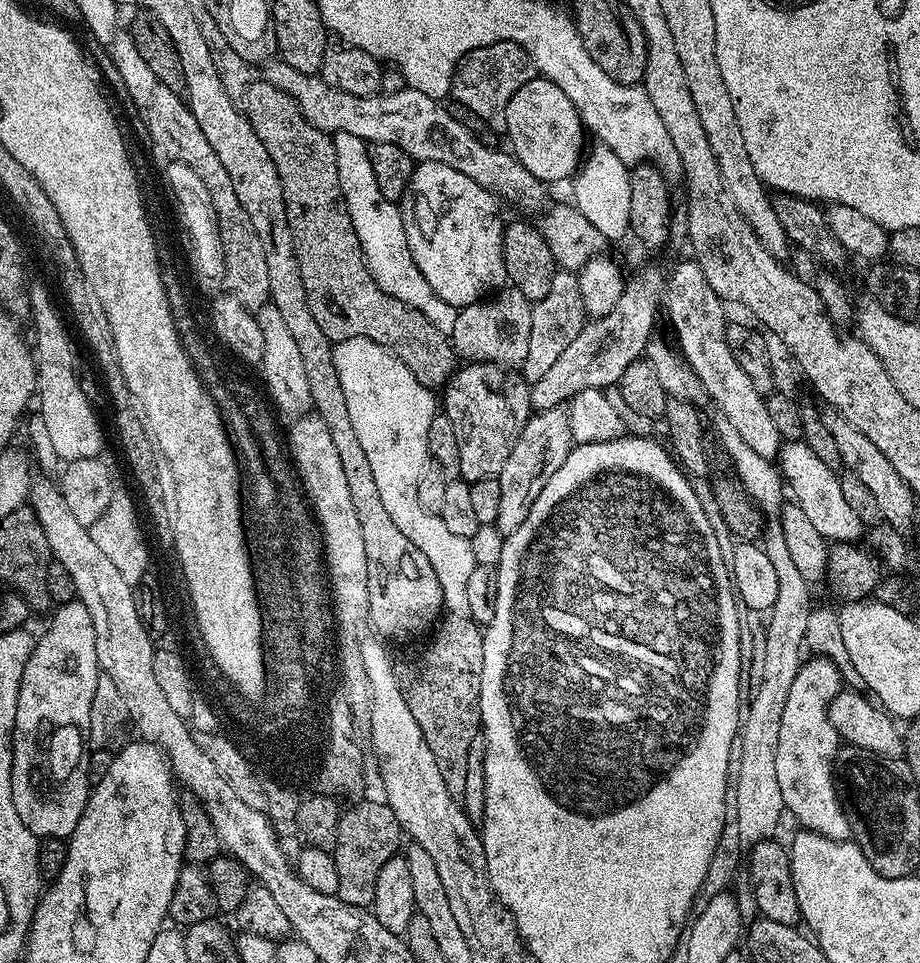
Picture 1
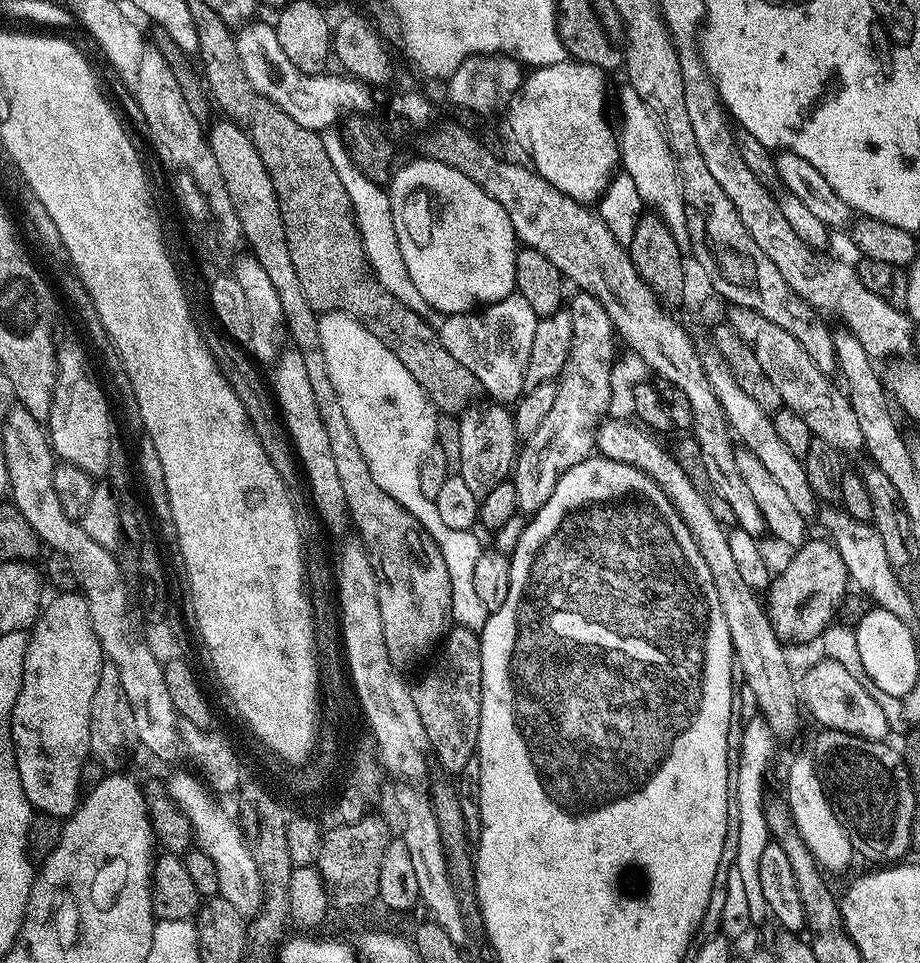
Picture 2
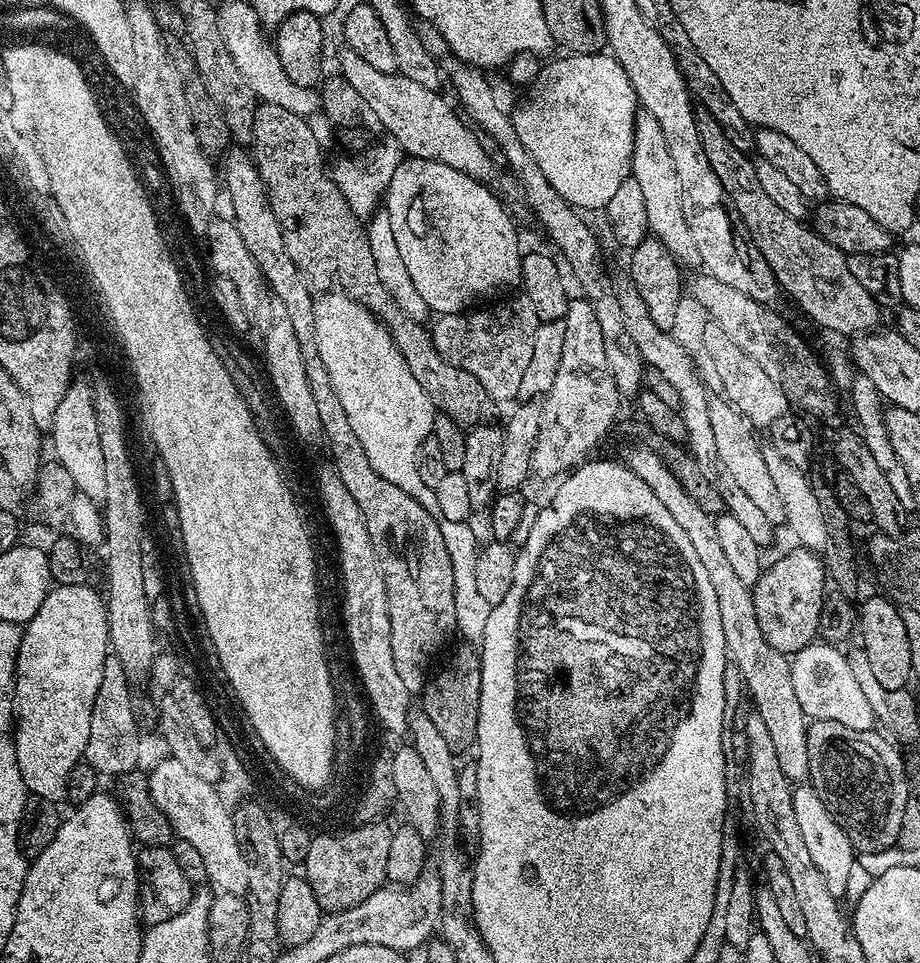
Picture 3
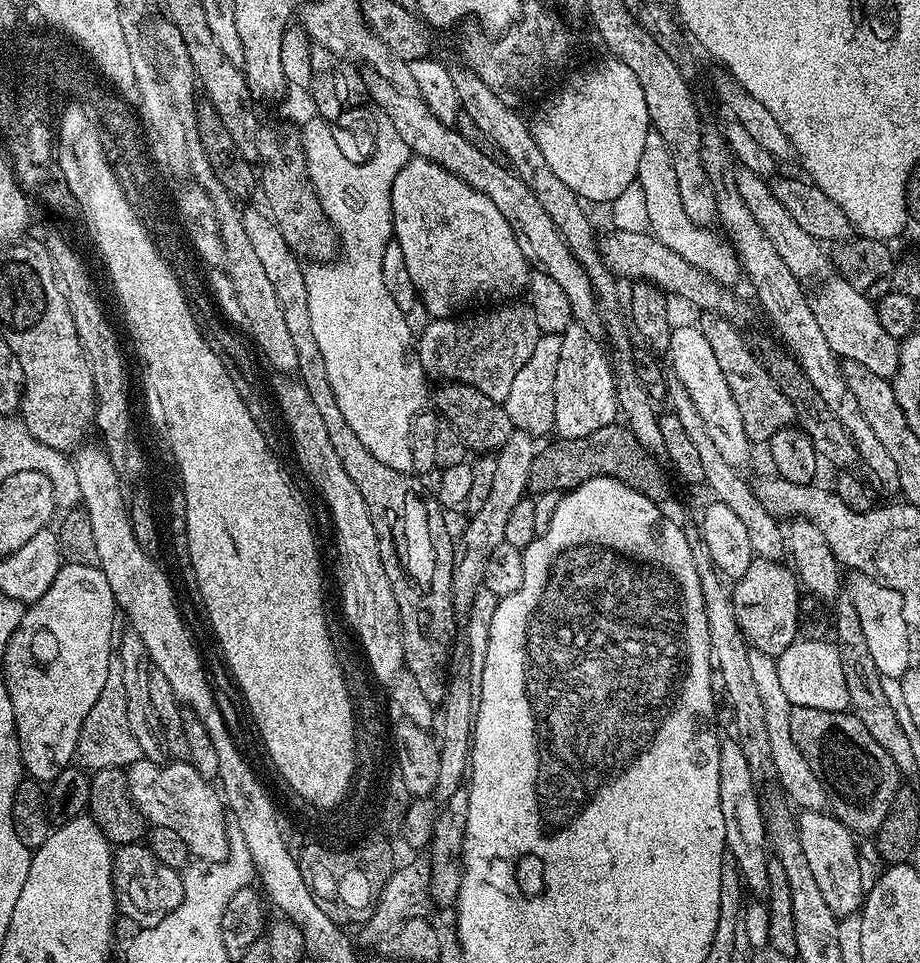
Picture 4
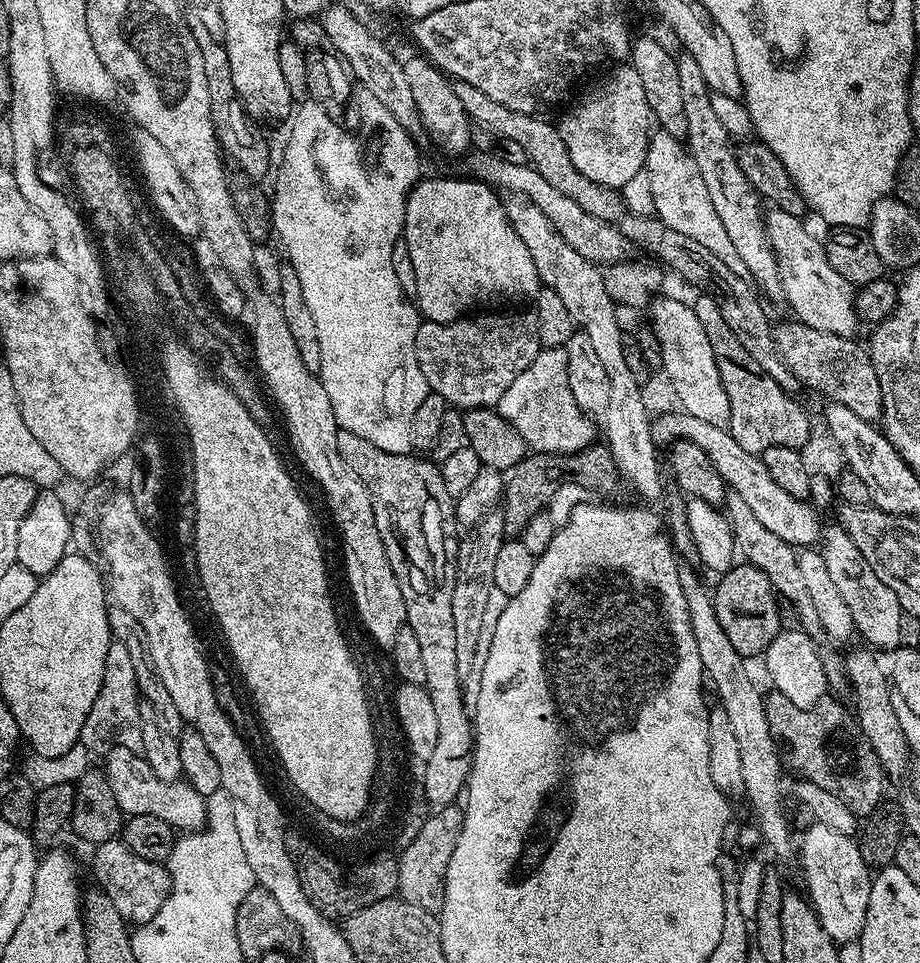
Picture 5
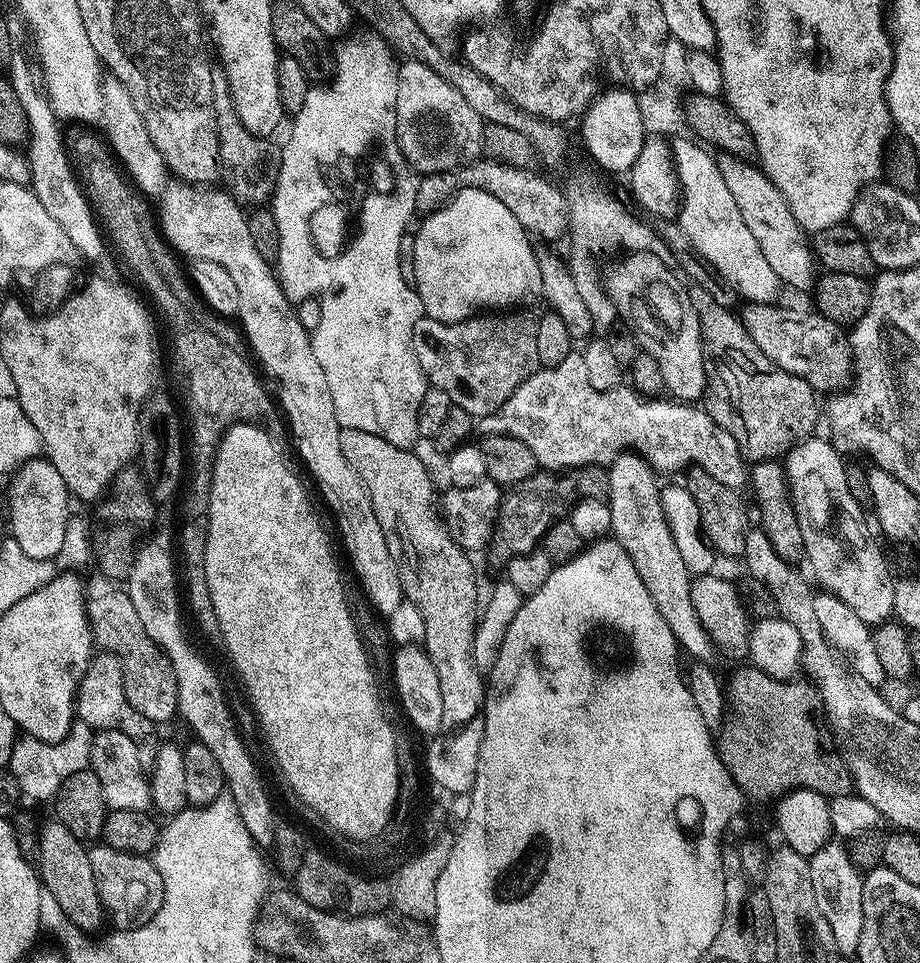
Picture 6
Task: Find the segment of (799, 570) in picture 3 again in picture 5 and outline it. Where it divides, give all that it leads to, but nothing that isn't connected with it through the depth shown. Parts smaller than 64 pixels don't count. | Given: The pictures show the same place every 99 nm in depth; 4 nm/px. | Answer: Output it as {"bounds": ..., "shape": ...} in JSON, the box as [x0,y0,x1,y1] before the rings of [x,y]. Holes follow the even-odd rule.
{"bounds":[712,562,782,658],"shape":[[[740,562],[717,580],[720,581],[712,592],[712,605],[718,614],[722,630],[726,630],[726,638],[730,638],[730,646],[734,646],[734,650],[738,650],[738,654],[745,658],[763,657],[770,642],[774,642],[774,638],[782,630],[782,604],[772,588],[770,578],[766,578],[766,574],[762,574],[762,570],[758,570],[753,564]]]}

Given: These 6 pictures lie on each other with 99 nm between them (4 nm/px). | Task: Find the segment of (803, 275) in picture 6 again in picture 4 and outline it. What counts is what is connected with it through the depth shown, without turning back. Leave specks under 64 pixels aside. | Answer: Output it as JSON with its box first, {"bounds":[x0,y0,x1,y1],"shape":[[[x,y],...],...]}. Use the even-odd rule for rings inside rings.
{"bounds":[811,278,900,378],"shape":[[[832,278],[832,281],[817,294],[816,298],[814,296],[811,306],[814,316],[818,318],[818,327],[822,330],[822,335],[826,338],[826,342],[830,342],[830,350],[834,350],[837,357],[843,358],[845,361],[858,362],[858,366],[866,366],[866,370],[870,370],[870,374],[889,378],[895,376],[896,367],[900,361],[900,346],[897,340],[890,338],[890,334],[886,334],[886,330],[882,330],[882,322],[878,322],[878,314],[873,301],[869,300],[867,296],[863,296],[858,290],[854,290],[854,286],[850,286],[850,282]]]}

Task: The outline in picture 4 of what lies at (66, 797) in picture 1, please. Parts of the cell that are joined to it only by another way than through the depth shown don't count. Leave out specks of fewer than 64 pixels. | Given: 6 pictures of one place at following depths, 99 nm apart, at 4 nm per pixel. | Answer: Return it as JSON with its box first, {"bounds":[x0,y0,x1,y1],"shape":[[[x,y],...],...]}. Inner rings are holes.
{"bounds":[2,562,118,782],"shape":[[[67,562],[61,563],[58,574],[54,574],[50,590],[25,607],[22,622],[18,622],[18,630],[14,630],[2,653],[2,679],[10,694],[10,706],[14,706],[20,757],[31,779],[50,782],[73,763],[82,722],[86,722],[86,714],[90,714],[94,702],[98,702],[98,694],[102,694],[102,686],[106,686],[110,658],[114,655],[112,631],[116,628],[116,612],[118,605],[106,574],[95,564],[78,566]]]}

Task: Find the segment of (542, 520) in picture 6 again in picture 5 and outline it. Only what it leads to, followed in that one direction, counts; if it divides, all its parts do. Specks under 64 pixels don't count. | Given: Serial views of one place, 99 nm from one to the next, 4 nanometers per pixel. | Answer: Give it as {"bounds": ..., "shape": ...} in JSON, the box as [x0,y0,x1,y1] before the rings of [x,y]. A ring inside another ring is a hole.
{"bounds":[502,442,620,538],"shape":[[[594,442],[589,448],[582,452],[575,452],[569,456],[549,456],[547,454],[528,454],[525,455],[524,461],[517,464],[511,469],[510,475],[507,477],[504,485],[504,494],[502,497],[502,513],[505,520],[505,530],[507,535],[512,538],[519,537],[523,533],[524,527],[530,522],[530,518],[534,518],[534,514],[545,511],[548,503],[554,498],[554,494],[558,490],[558,486],[563,484],[581,484],[590,494],[598,495],[600,498],[608,498],[604,496],[612,496],[616,492],[616,484],[620,480],[620,471],[616,469],[614,458],[610,454],[607,443]]]}

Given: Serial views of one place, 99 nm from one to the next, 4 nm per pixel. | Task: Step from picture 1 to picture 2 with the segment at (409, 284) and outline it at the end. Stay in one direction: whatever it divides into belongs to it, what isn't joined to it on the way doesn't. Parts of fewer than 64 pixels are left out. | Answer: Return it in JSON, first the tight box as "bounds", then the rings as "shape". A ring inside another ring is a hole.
{"bounds":[320,127,406,268],"shape":[[[339,127],[325,128],[320,137],[334,171],[338,173],[338,178],[342,178],[342,186],[346,186],[346,194],[352,203],[352,213],[356,215],[356,228],[366,250],[368,265],[372,268],[406,268],[402,249],[398,246],[398,234],[394,234],[394,214],[390,210],[387,191],[381,185],[370,182],[370,178],[366,178],[366,174],[358,170],[348,153],[348,147],[344,145],[344,137]]]}

